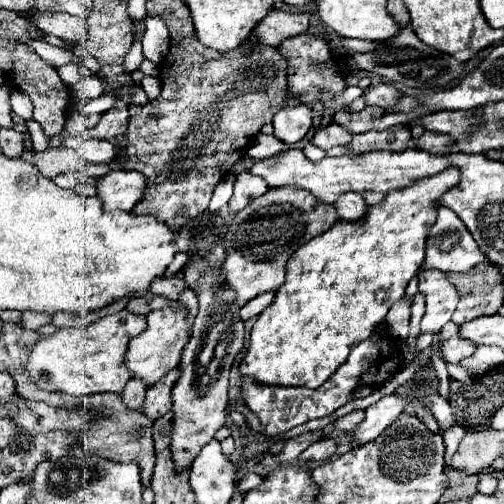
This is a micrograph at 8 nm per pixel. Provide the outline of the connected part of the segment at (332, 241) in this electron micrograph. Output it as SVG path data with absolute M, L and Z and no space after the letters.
M445 169L439 175L419 179L411 187L391 191L383 203L369 207L359 223L339 221L323 235L311 239L287 263L283 287L275 293L275 301L259 315L251 329L249 351L243 357L239 371L261 385L275 387L321 387L343 365L355 345L369 339L377 325L385 319L389 307L405 295L409 281L419 273L427 227L435 221L437 199L459 181L459 169Z

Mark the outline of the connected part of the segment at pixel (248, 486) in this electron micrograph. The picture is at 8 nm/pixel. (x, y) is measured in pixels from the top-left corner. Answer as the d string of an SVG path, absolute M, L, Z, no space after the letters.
M247 473L247 475L239 481L239 488L242 492L246 493L251 491L251 489L255 489L259 483L261 483L261 477L259 477L257 473Z

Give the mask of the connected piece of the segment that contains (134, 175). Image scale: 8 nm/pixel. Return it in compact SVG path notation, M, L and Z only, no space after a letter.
M113 171L113 173L99 179L97 197L103 201L105 211L115 211L115 209L131 211L141 201L145 187L147 187L147 179L139 171Z

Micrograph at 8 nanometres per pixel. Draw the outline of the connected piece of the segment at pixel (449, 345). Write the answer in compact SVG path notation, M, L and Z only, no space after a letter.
M453 335L453 337L443 341L441 353L443 353L445 363L459 363L461 359L471 357L475 353L475 345L467 343L465 339L459 339L457 335Z

